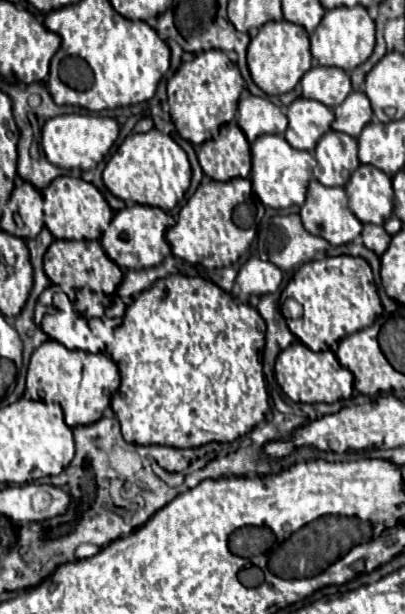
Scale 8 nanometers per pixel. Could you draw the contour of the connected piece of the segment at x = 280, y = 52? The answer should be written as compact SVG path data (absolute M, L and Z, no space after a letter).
M271 21L259 29L247 47L247 65L255 85L267 95L283 95L291 91L311 69L309 35L303 27L289 21Z

